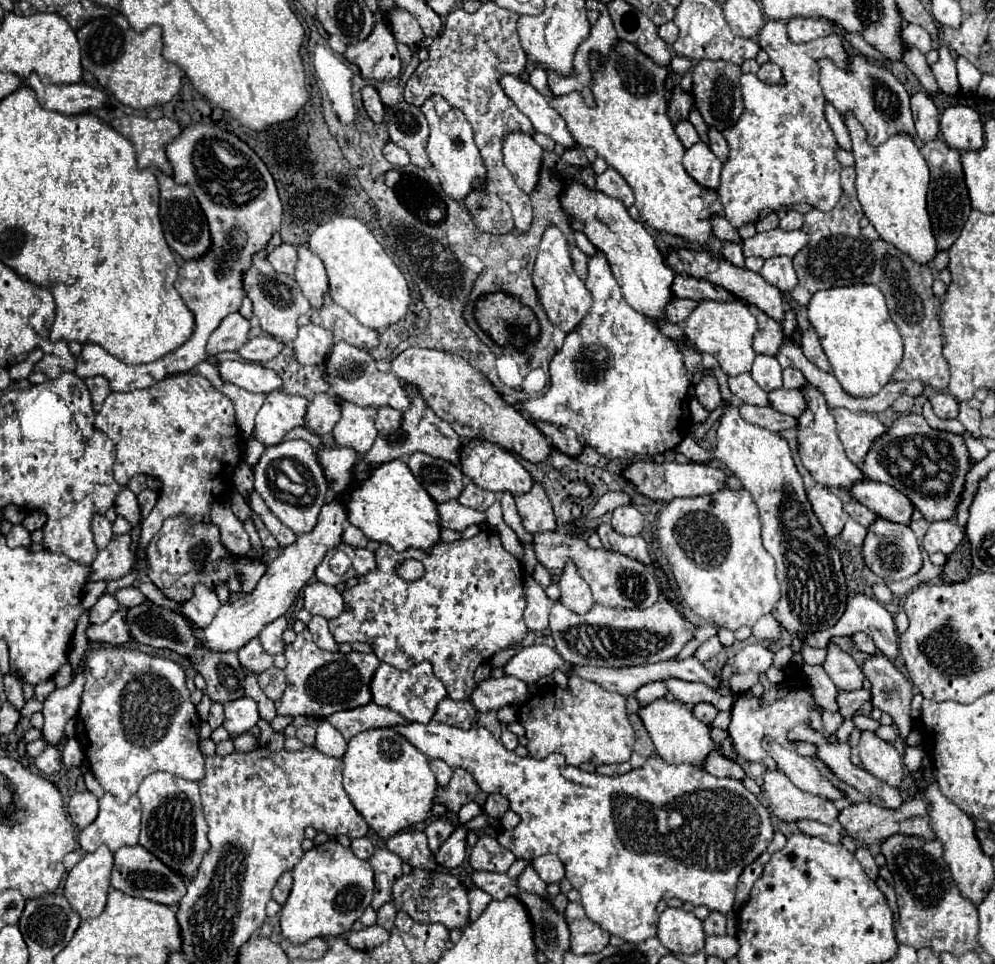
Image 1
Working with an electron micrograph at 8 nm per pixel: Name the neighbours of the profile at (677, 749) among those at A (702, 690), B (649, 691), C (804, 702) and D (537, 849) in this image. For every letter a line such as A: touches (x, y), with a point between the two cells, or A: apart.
A: touches (684, 703)
B: touches (653, 701)
C: touches (733, 745)
D: touches (678, 763)

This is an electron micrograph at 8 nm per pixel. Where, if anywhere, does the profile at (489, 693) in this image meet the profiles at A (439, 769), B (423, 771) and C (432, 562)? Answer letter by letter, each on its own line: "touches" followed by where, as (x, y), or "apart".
A: apart
B: apart
C: touches (471, 691)

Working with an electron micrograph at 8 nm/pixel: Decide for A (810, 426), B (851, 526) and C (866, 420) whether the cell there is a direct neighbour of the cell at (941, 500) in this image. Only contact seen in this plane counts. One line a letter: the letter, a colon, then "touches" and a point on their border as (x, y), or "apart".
A: touches (861, 472)
B: apart
C: touches (872, 444)

